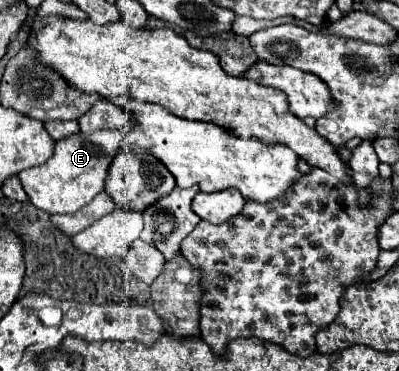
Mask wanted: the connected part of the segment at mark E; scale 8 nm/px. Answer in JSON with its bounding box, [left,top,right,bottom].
[18,131,122,213]

